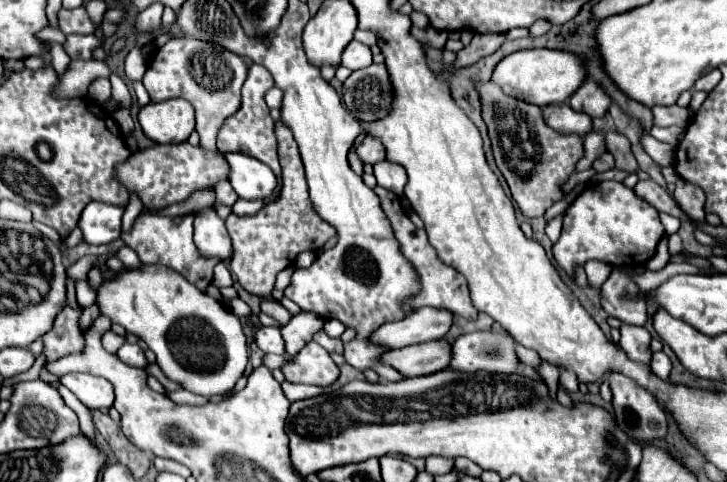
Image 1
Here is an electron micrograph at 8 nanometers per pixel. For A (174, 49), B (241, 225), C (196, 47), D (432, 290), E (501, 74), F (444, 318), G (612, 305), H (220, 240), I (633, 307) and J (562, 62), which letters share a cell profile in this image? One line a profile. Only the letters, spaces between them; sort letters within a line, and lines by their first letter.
A C
B
D
E J
F
G I
H

